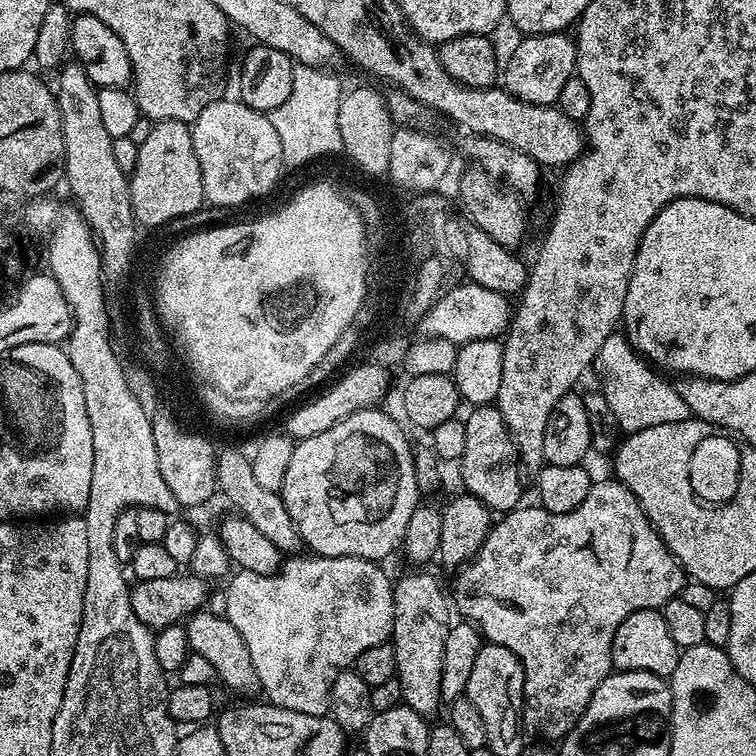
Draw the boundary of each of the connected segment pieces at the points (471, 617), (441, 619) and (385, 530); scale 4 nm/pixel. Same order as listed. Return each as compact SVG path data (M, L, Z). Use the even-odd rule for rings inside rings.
M615 478L609 480L597 479L593 483L590 494L582 498L582 506L570 510L561 516L555 516L553 512L539 506L527 508L521 506L513 508L511 512L501 515L492 525L488 532L486 542L476 551L475 556L455 573L456 576L456 600L454 596L454 608L461 612L463 619L472 624L481 637L489 644L506 646L522 662L524 667L524 710L522 713L522 728L529 737L540 742L559 742L582 718L586 706L590 706L590 698L594 698L594 690L613 671L612 667L612 635L634 610L646 610L647 608L663 609L664 603L668 600L677 599L680 591L686 583L684 569L670 554L670 550L662 542L662 538L657 534L656 528L649 522L648 515L640 508L638 498L626 485L620 483Z
M412 570L409 576L395 581L394 622L390 643L396 655L395 679L402 686L402 701L418 715L432 718L442 707L442 653L446 650L446 634L450 627L450 600L444 597L440 584L428 570Z
M379 407L362 409L322 434L299 441L293 447L286 478L279 494L301 541L318 556L353 556L384 562L392 551L401 547L406 522L421 503L422 493L414 474L413 445L408 445L396 420Z

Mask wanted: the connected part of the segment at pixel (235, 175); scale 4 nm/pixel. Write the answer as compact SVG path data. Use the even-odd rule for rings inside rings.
M218 98L198 114L191 125L194 150L202 166L204 199L209 205L232 208L264 196L285 171L282 143L265 113L246 106L238 98Z

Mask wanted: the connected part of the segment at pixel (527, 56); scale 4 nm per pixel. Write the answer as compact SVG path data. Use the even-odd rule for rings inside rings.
M551 32L537 36L525 35L516 49L502 64L502 87L522 102L555 105L558 94L566 82L576 75L576 42L564 32Z

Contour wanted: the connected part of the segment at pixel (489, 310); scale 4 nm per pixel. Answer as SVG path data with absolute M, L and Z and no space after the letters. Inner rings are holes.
M471 282L458 283L444 297L439 298L433 308L419 320L419 335L421 337L441 336L457 346L469 344L475 340L495 340L507 333L510 323L510 304L508 308L508 303L510 303L509 297L494 290L486 290L486 286L478 286Z

